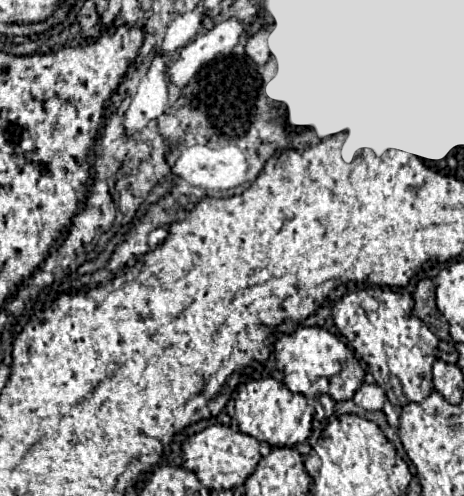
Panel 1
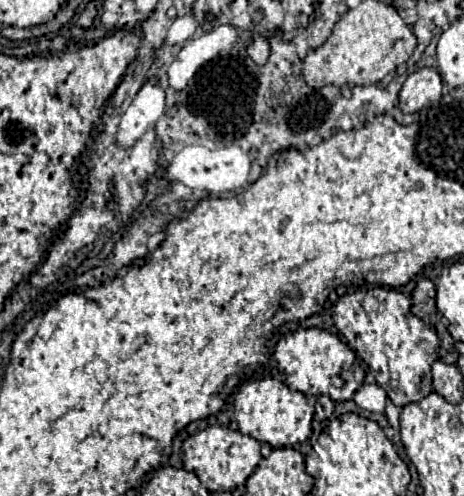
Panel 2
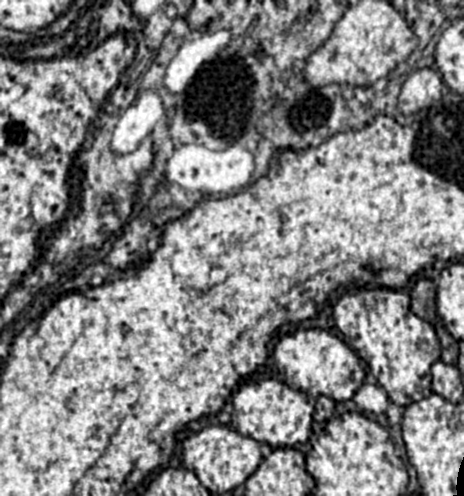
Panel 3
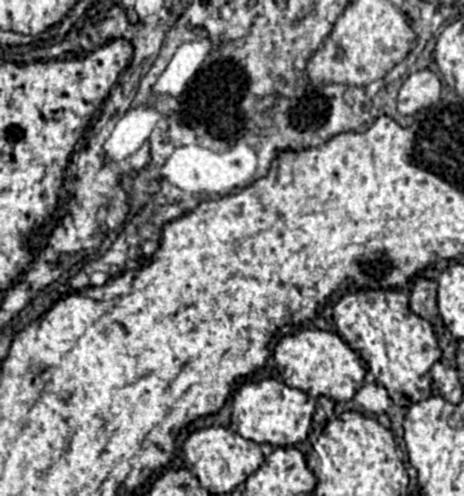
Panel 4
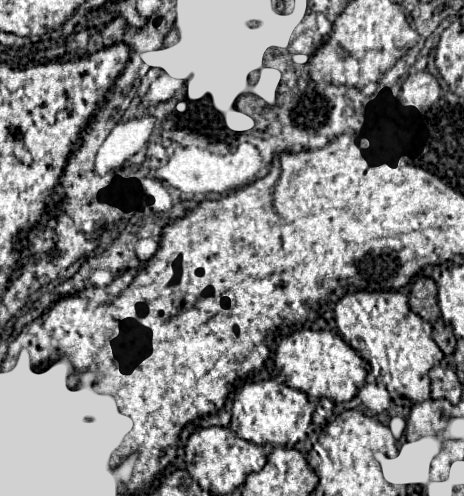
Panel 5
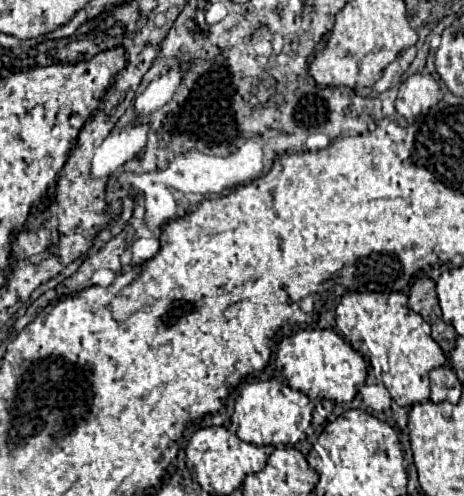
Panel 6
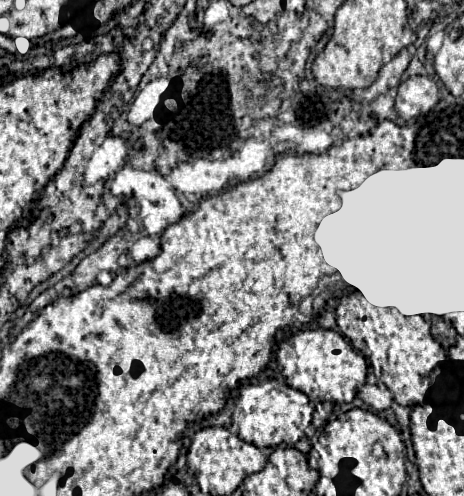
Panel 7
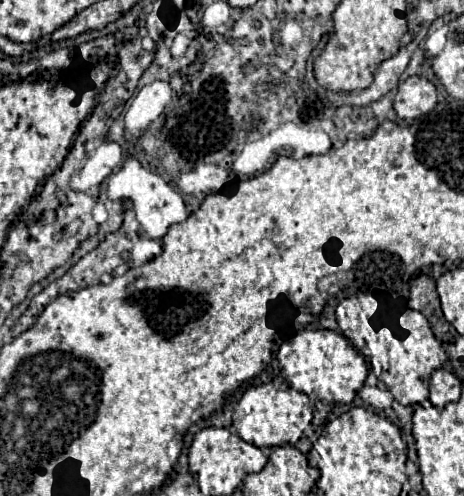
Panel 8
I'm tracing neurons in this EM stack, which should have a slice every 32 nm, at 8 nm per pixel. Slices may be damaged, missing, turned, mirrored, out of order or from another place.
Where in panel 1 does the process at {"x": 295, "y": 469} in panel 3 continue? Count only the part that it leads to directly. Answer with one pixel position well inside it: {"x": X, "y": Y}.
{"x": 278, "y": 482}

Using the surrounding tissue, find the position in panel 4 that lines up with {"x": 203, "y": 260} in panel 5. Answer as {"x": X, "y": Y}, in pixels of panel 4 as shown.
{"x": 203, "y": 260}

